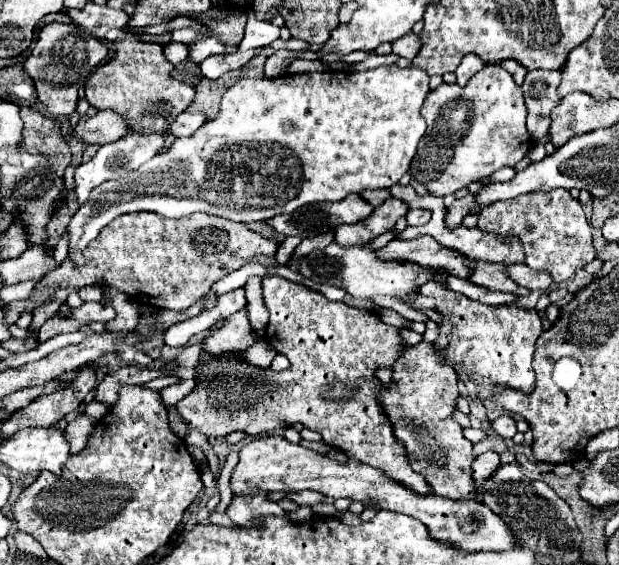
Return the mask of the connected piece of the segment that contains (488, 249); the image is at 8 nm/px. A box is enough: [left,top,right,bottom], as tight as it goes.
[391,185,525,265]

